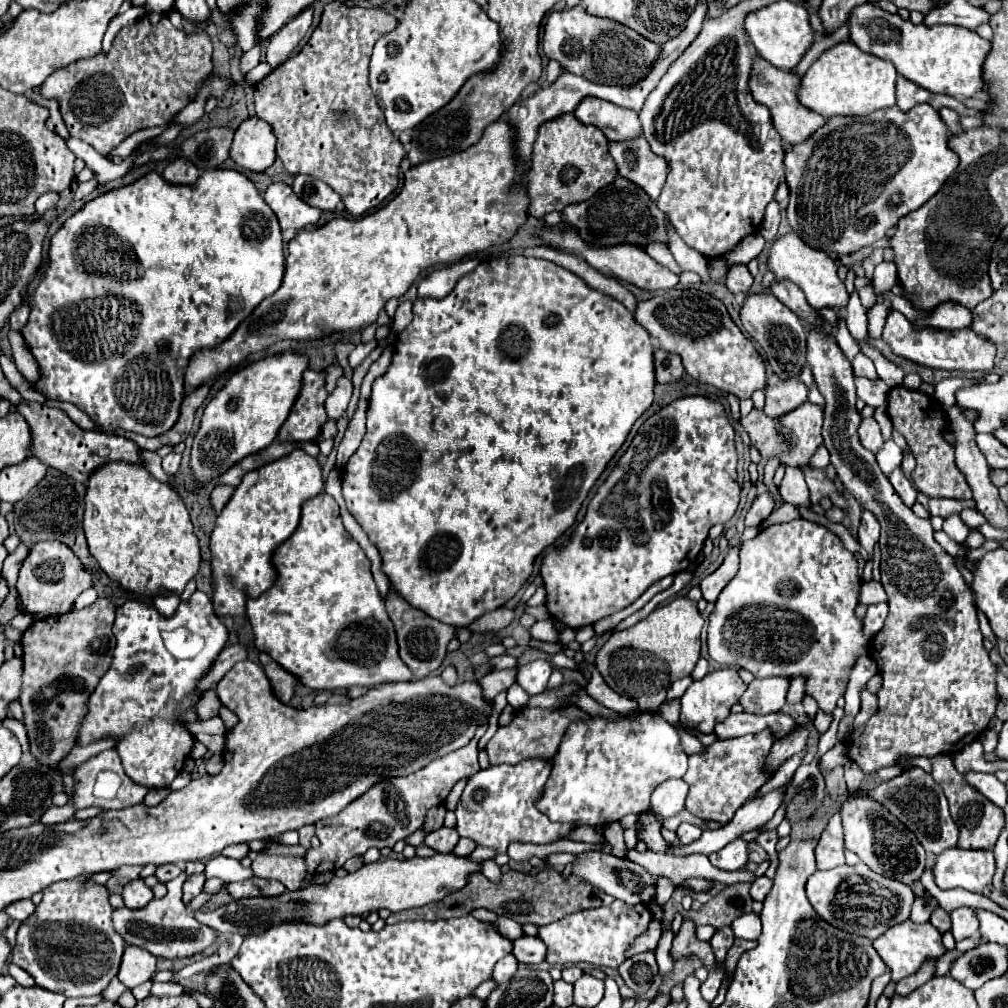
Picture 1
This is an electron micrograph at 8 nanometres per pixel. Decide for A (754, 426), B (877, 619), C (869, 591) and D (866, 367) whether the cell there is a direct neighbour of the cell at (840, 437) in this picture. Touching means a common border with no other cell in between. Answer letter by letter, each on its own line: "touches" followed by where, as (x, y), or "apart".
A: touches (821, 426)
B: touches (885, 619)
C: touches (883, 590)
D: touches (852, 369)

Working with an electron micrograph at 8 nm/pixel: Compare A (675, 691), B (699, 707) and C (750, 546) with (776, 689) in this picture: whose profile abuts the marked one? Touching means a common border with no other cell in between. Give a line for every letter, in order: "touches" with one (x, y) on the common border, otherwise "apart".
A: apart
B: touches (743, 693)
C: touches (774, 675)

